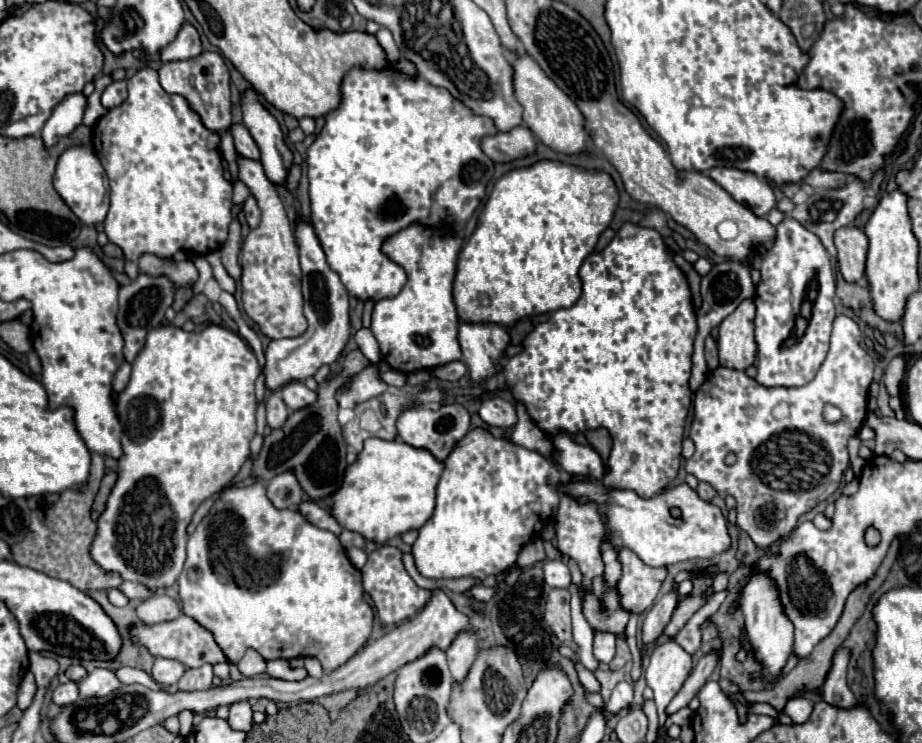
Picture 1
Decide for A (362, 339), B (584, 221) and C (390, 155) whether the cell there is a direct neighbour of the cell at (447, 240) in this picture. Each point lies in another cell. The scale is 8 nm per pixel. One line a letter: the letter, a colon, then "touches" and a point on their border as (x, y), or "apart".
A: touches (377, 342)
B: touches (453, 282)
C: touches (394, 261)

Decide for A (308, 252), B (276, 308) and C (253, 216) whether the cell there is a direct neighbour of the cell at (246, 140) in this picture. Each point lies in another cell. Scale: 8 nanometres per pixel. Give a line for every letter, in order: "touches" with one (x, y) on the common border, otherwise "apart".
A: apart
B: touches (247, 158)
C: apart

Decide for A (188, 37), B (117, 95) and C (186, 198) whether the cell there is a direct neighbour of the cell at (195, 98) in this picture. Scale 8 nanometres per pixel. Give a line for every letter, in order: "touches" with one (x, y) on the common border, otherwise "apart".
A: touches (180, 59)
B: apart
C: touches (187, 103)

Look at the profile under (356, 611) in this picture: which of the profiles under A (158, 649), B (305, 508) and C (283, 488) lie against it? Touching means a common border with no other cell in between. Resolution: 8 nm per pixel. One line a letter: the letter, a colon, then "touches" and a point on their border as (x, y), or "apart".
A: touches (207, 631)
B: touches (316, 525)
C: touches (272, 503)

